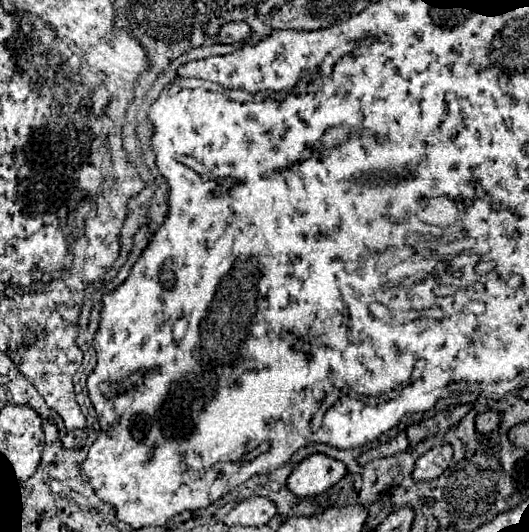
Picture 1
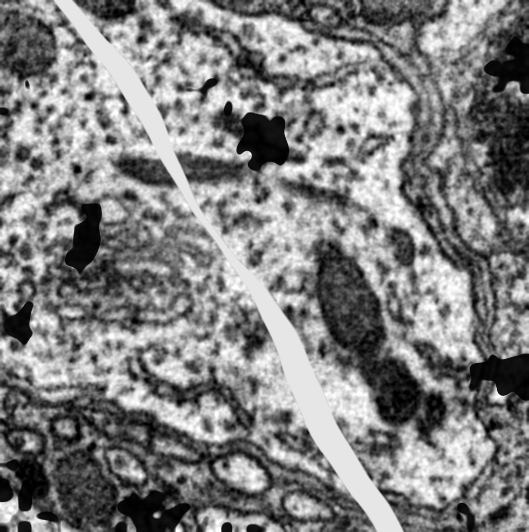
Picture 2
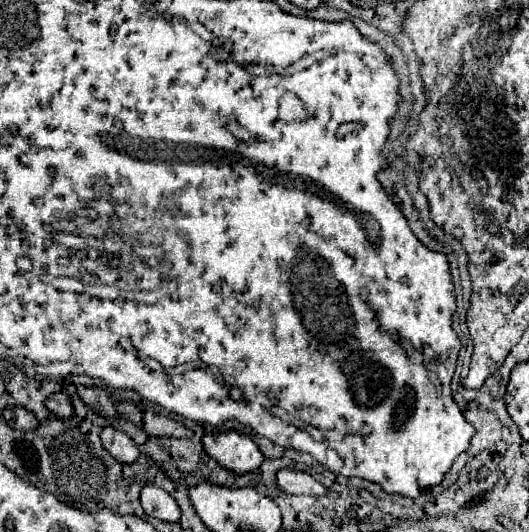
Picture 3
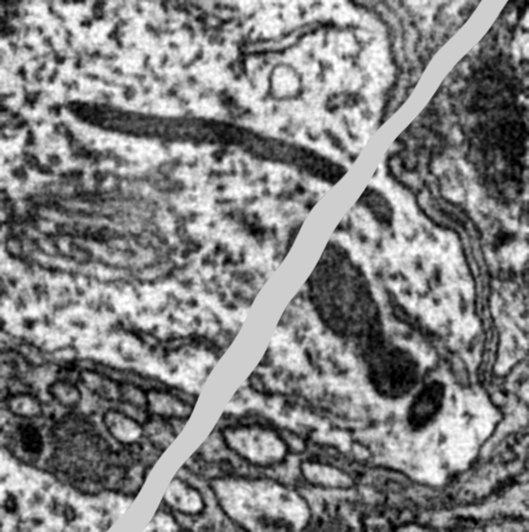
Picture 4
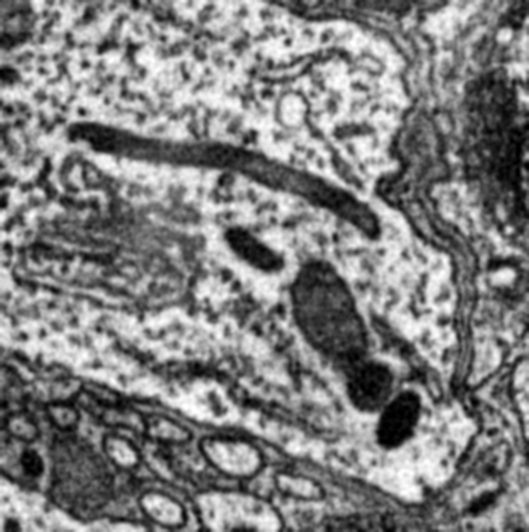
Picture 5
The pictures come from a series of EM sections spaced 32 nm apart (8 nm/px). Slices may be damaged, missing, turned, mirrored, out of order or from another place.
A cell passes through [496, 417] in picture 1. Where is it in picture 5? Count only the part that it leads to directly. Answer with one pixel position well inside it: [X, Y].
[64, 414]

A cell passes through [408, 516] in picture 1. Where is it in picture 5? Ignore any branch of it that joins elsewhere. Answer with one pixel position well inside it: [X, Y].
[161, 508]

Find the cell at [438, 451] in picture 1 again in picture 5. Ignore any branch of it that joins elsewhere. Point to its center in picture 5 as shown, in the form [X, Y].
[120, 451]

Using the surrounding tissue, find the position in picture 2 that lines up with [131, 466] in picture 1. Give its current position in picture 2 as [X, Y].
[443, 445]

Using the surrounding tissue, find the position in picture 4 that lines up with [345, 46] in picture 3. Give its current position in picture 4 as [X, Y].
[334, 17]

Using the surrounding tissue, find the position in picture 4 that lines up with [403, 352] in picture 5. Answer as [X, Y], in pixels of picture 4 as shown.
[426, 340]

